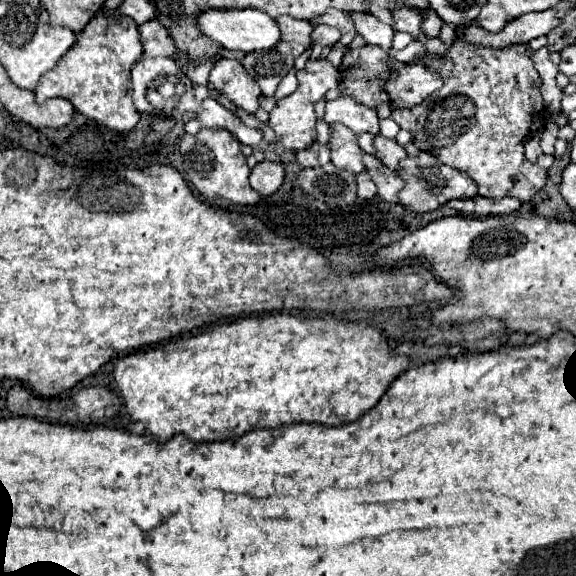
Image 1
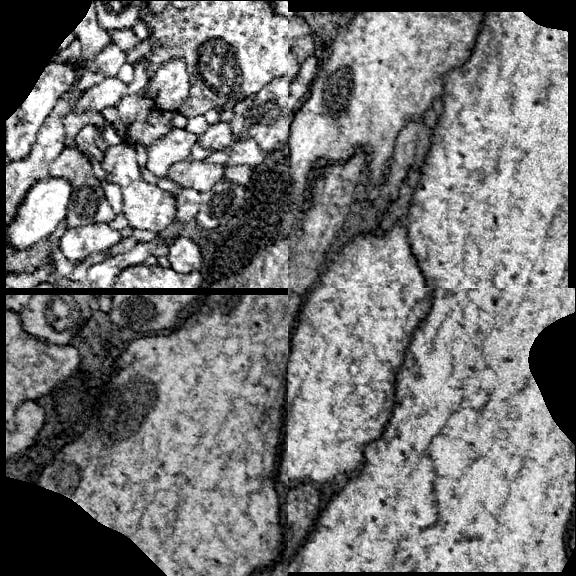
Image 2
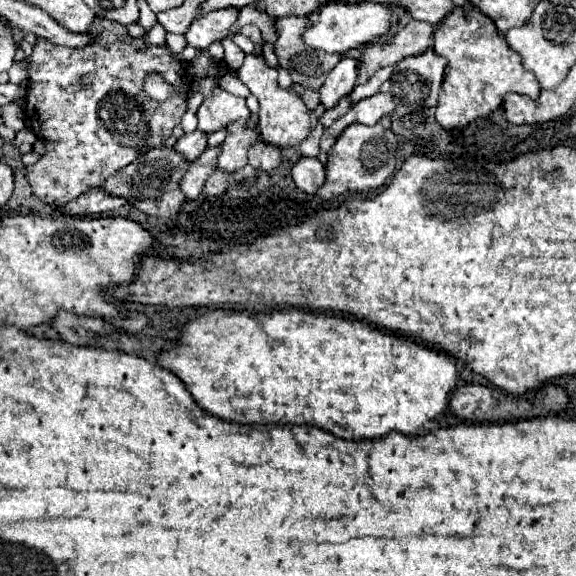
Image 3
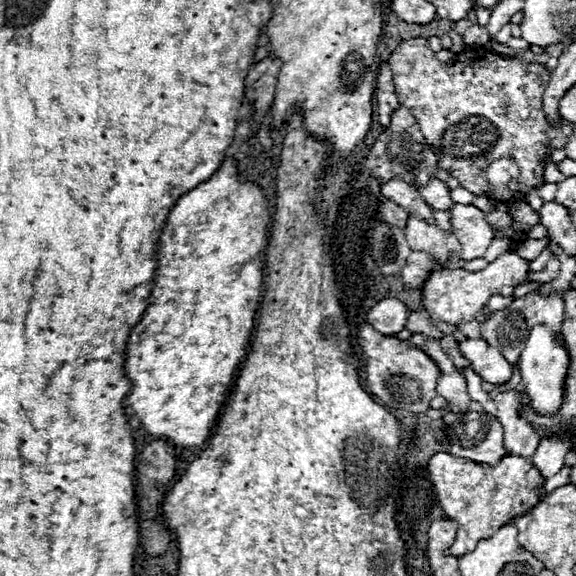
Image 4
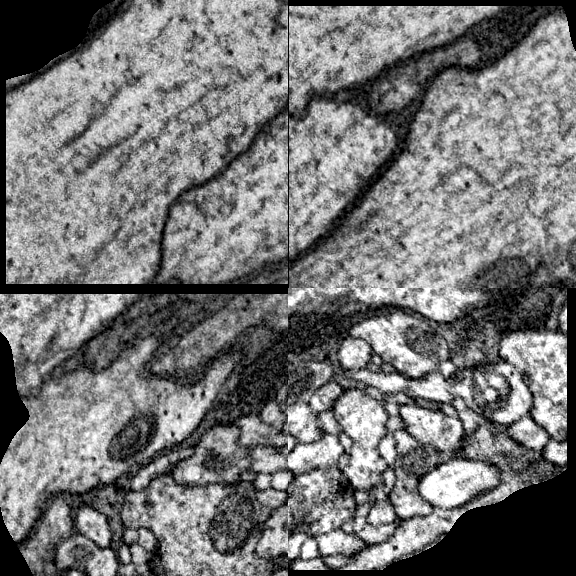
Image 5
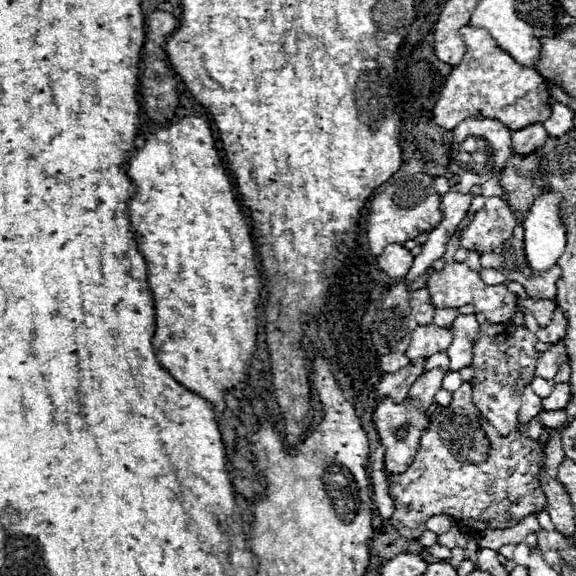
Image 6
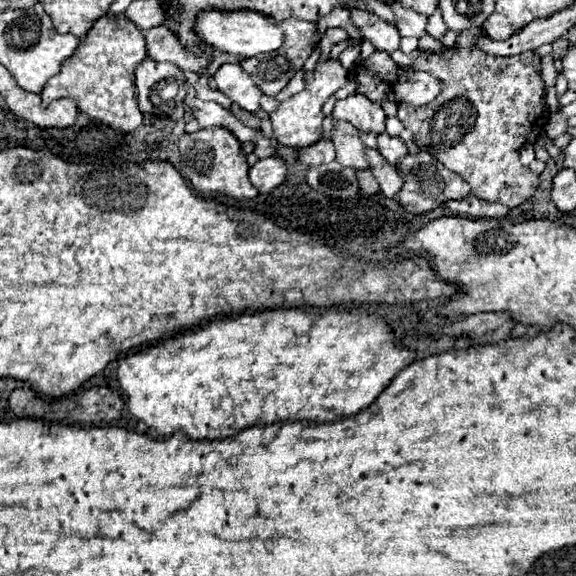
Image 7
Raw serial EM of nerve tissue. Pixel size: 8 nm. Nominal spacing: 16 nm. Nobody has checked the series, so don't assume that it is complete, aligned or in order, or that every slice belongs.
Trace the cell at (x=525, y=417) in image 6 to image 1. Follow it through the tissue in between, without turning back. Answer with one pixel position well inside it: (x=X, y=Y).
(x=415, y=50)

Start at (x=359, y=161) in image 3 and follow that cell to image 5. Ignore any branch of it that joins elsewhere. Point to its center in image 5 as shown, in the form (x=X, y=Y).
(x=410, y=345)

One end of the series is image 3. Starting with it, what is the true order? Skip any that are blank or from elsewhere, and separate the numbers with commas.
3, 4, 7, 2, 1, 5, 6

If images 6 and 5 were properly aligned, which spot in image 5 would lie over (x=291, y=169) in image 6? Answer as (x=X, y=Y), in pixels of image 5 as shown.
(x=397, y=241)

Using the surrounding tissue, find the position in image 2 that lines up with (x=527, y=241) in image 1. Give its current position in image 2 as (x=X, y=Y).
(x=349, y=66)

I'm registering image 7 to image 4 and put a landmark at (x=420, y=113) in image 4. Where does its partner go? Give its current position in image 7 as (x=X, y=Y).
(x=465, y=171)

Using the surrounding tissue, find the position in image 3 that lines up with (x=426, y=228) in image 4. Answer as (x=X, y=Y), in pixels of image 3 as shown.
(x=225, y=152)

